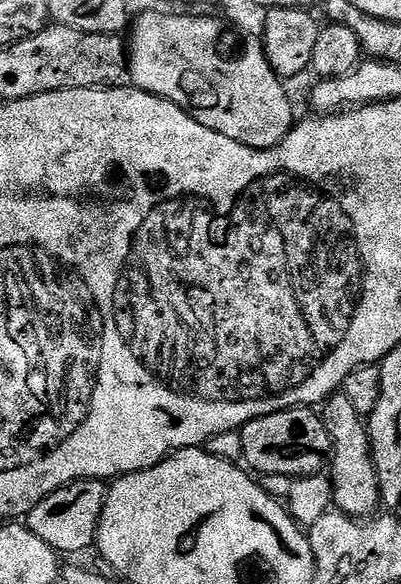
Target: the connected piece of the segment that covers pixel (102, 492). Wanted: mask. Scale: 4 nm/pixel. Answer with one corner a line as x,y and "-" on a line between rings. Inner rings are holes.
102,480
71,481
65,487
53,491
37,507
28,511
25,524
37,539
60,555
79,553
96,544
101,523
101,511
105,507
108,486

